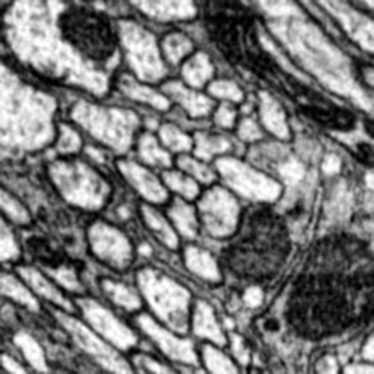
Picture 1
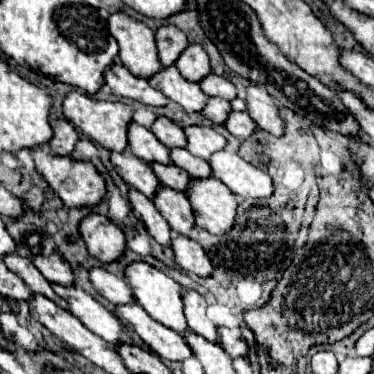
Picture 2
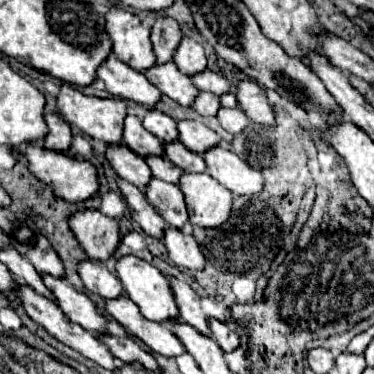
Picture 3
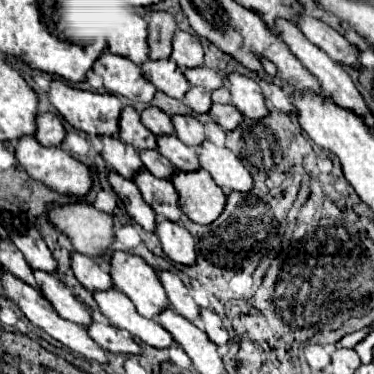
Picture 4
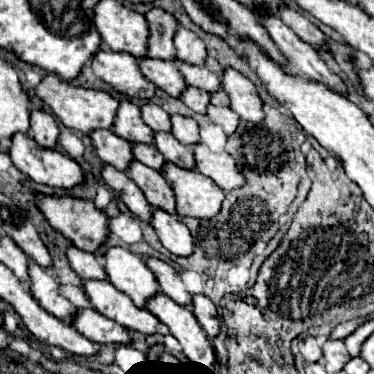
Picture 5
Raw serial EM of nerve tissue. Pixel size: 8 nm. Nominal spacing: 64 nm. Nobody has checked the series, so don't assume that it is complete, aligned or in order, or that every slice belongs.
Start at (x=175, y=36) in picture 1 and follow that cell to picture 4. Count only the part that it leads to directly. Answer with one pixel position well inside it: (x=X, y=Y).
(x=163, y=27)

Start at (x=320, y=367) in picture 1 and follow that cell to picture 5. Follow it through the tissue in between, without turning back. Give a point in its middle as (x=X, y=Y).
(x=309, y=348)

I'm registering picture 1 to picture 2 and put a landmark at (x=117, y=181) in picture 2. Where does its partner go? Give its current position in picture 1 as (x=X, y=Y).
(x=117, y=181)

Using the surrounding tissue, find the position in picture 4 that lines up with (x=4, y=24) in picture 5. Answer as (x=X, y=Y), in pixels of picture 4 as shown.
(x=5, y=28)

